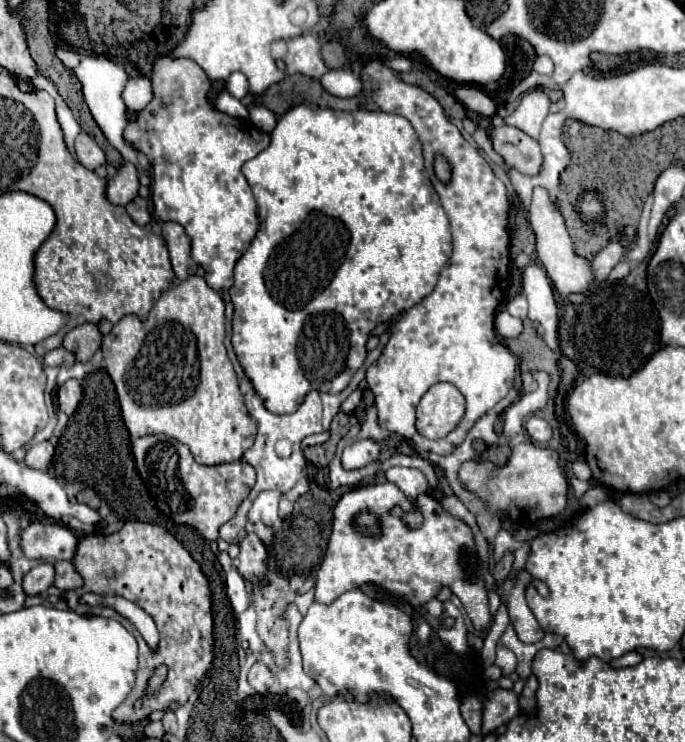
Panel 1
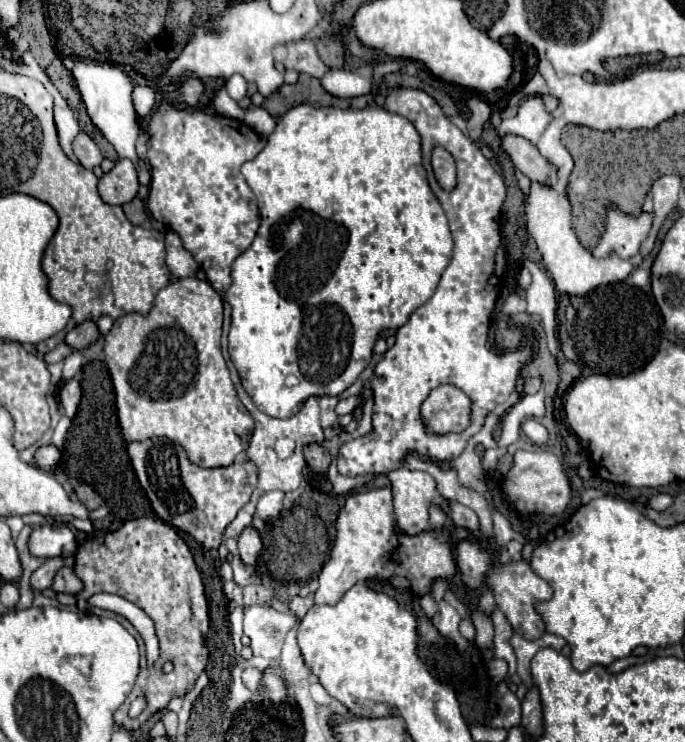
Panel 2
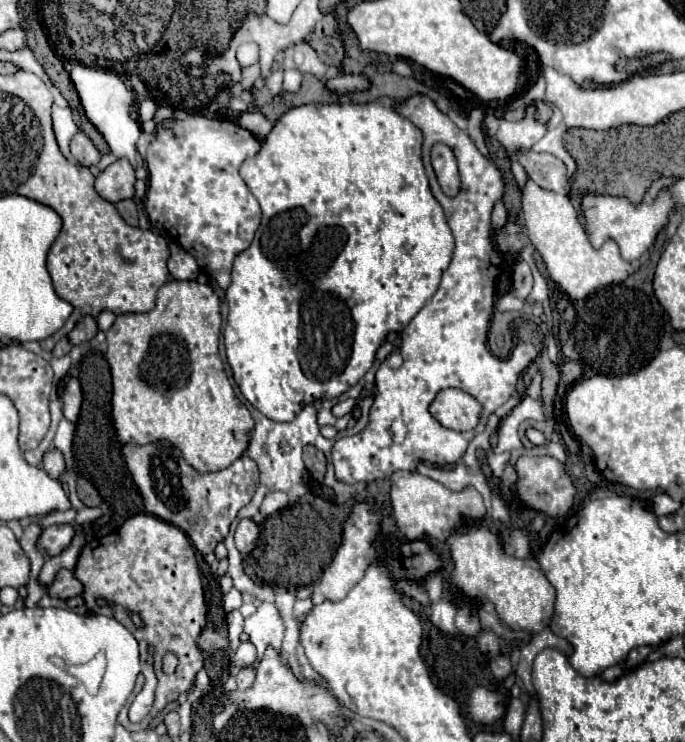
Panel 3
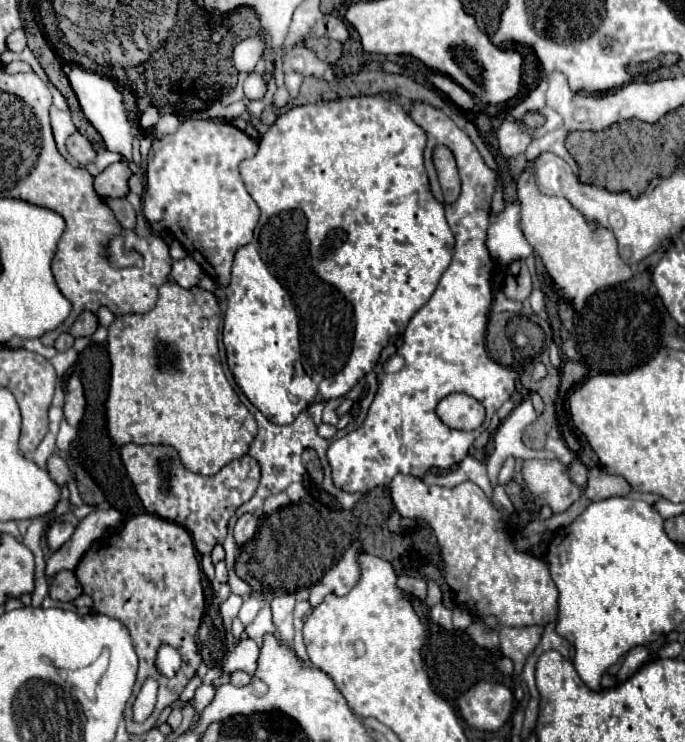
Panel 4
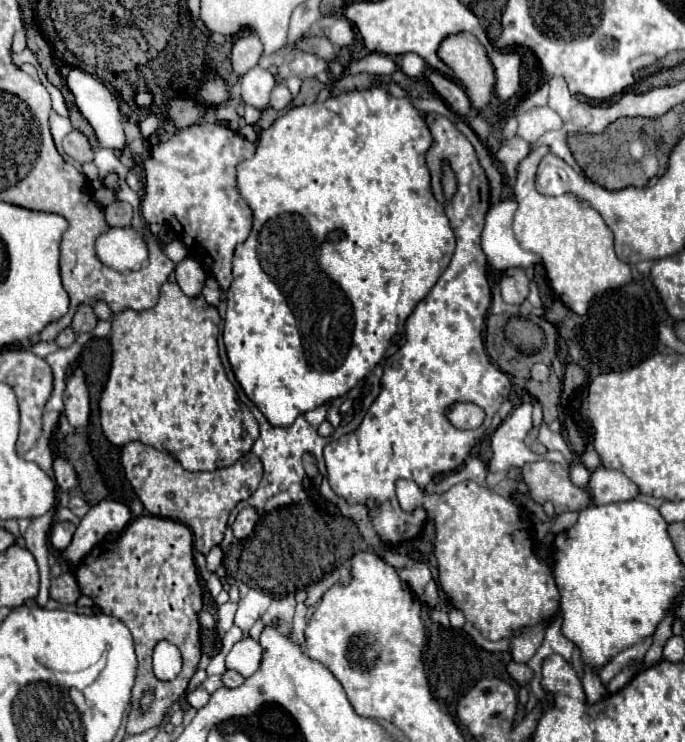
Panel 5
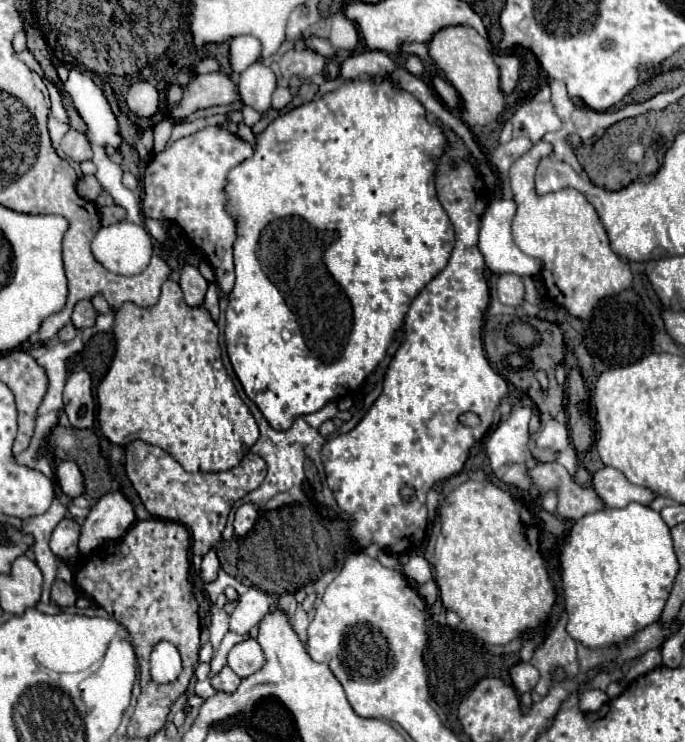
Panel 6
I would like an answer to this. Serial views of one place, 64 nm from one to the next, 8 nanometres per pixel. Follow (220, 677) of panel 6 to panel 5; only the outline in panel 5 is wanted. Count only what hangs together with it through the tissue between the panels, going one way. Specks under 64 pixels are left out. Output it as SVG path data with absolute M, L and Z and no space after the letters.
M226 670L226 674L222 676L224 678L224 686L228 686L228 688L236 688L236 686L240 686L240 684L244 684L244 676L240 674L240 672L236 672L236 670Z

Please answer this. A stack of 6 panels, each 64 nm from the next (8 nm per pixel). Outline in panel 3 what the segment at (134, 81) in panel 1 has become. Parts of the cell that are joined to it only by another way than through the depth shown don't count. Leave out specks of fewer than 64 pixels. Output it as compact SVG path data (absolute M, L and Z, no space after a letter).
M142 96L138 98L138 114L140 114L140 120L150 120L156 112L156 102L150 98L150 96Z

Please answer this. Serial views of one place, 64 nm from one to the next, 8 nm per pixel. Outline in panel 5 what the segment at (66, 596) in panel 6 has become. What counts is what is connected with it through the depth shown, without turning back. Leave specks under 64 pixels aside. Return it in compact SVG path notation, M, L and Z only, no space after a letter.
M64 572L52 580L50 598L56 602L64 602L64 604L74 604L80 598L80 588L72 572Z

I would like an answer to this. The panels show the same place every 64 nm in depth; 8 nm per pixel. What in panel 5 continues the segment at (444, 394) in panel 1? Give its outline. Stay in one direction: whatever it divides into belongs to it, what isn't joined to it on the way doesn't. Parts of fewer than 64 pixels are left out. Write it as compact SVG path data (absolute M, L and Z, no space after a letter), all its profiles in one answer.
M456 402L456 404L452 404L452 408L448 408L448 420L456 428L474 430L484 422L484 410L476 404Z

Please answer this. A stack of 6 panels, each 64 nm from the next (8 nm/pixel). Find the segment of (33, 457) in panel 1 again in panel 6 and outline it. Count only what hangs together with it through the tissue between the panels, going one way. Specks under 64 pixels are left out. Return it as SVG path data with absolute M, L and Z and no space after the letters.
M58 462L56 464L56 482L60 486L60 490L70 496L70 498L76 498L82 494L84 490L84 480L82 480L82 474L76 466L76 462Z

